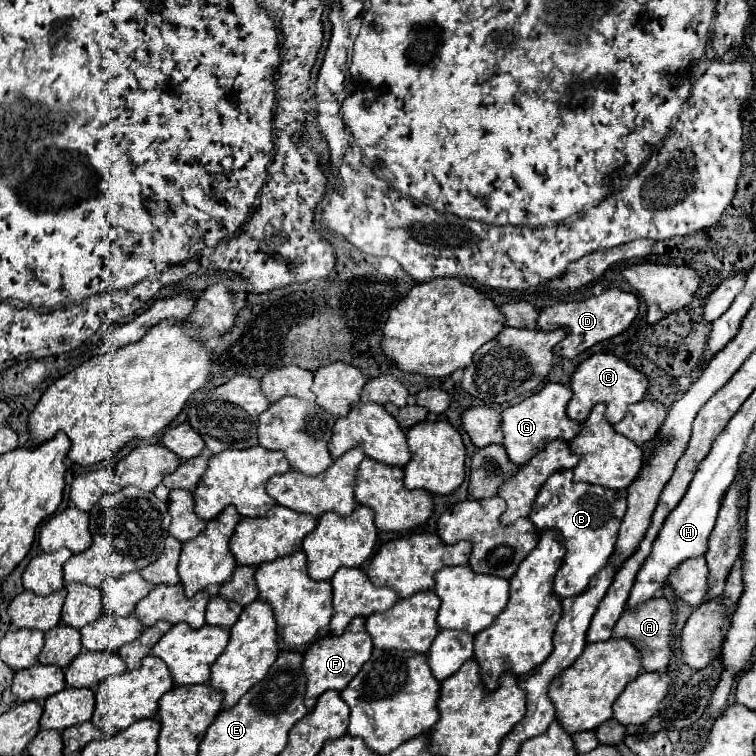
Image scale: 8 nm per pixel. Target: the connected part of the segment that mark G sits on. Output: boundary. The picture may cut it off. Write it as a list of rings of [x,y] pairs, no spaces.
[[[547,383],[539,393],[503,411],[503,421],[501,421],[501,429],[505,433],[503,445],[507,449],[509,459],[515,465],[525,465],[537,451],[545,449],[547,441],[555,441],[555,439],[571,441],[579,433],[581,429],[579,423],[565,415],[565,407],[569,399],[571,399],[571,389],[567,385]]]

